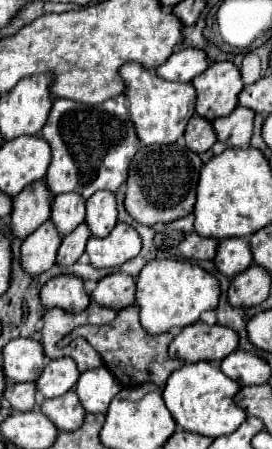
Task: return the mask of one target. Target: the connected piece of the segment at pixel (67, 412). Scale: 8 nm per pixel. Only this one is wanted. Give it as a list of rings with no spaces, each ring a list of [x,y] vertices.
[[[69,390],[59,398],[43,400],[39,404],[39,410],[43,410],[43,414],[47,414],[47,418],[51,418],[51,422],[55,422],[57,430],[61,432],[77,430],[83,424],[83,416],[85,416],[85,410],[81,408],[79,398],[73,390]]]

